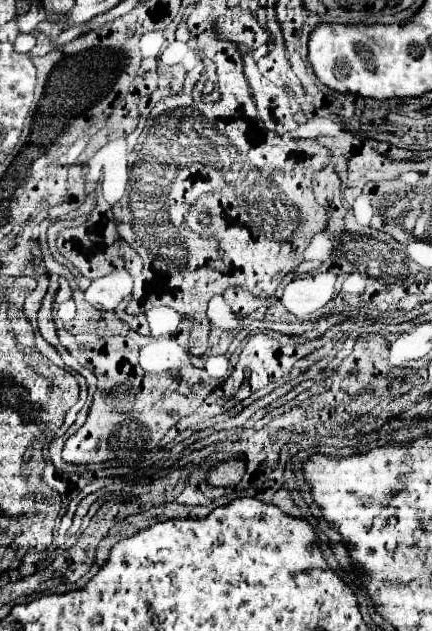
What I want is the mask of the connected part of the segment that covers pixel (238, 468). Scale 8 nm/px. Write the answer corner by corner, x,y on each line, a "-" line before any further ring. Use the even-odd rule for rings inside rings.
232,459
208,473
208,483
214,487
234,487
242,479
246,471
246,465
242,459

